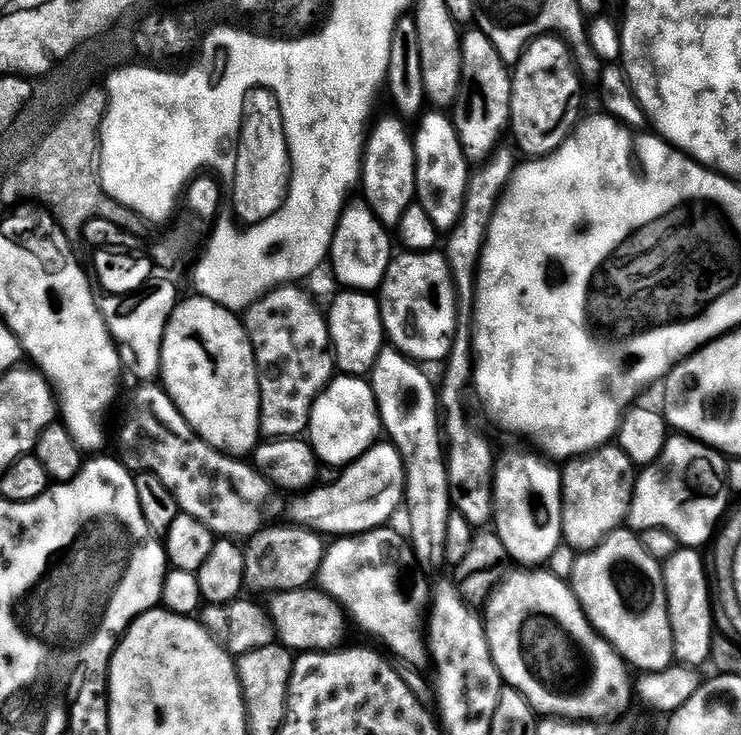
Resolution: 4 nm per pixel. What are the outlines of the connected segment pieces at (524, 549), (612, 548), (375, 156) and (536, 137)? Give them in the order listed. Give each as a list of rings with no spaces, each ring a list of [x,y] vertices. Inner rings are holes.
[[[512,448],[509,452],[501,455],[499,453],[492,486],[494,531],[508,552],[509,561],[544,566],[562,544],[564,478],[555,463],[549,462],[535,451],[532,452]]]
[[[617,530],[591,549],[587,556],[588,568],[579,573],[583,580],[592,580],[592,617],[587,623],[612,643],[613,650],[626,663],[641,668],[641,673],[658,673],[673,667],[676,651],[668,596],[662,587],[664,574],[650,569],[641,537],[631,530]],[[616,564],[632,564],[640,580],[612,584],[612,568],[616,568]]]
[[[377,119],[367,133],[362,169],[363,199],[385,226],[399,224],[404,212],[414,204],[416,194],[416,145],[410,132],[404,129],[405,121],[395,119]]]
[[[545,34],[533,40],[514,65],[510,134],[520,152],[532,162],[556,155],[582,119],[580,72],[572,61],[573,49],[559,35]]]

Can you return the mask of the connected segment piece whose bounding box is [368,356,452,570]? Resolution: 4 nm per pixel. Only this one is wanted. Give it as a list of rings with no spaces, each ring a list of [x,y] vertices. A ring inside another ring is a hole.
[[[407,357],[380,358],[371,371],[369,391],[375,398],[380,423],[387,439],[396,447],[404,464],[405,507],[410,520],[410,542],[417,562],[426,570],[445,563],[447,522],[452,513],[449,498],[439,397],[418,364]]]

